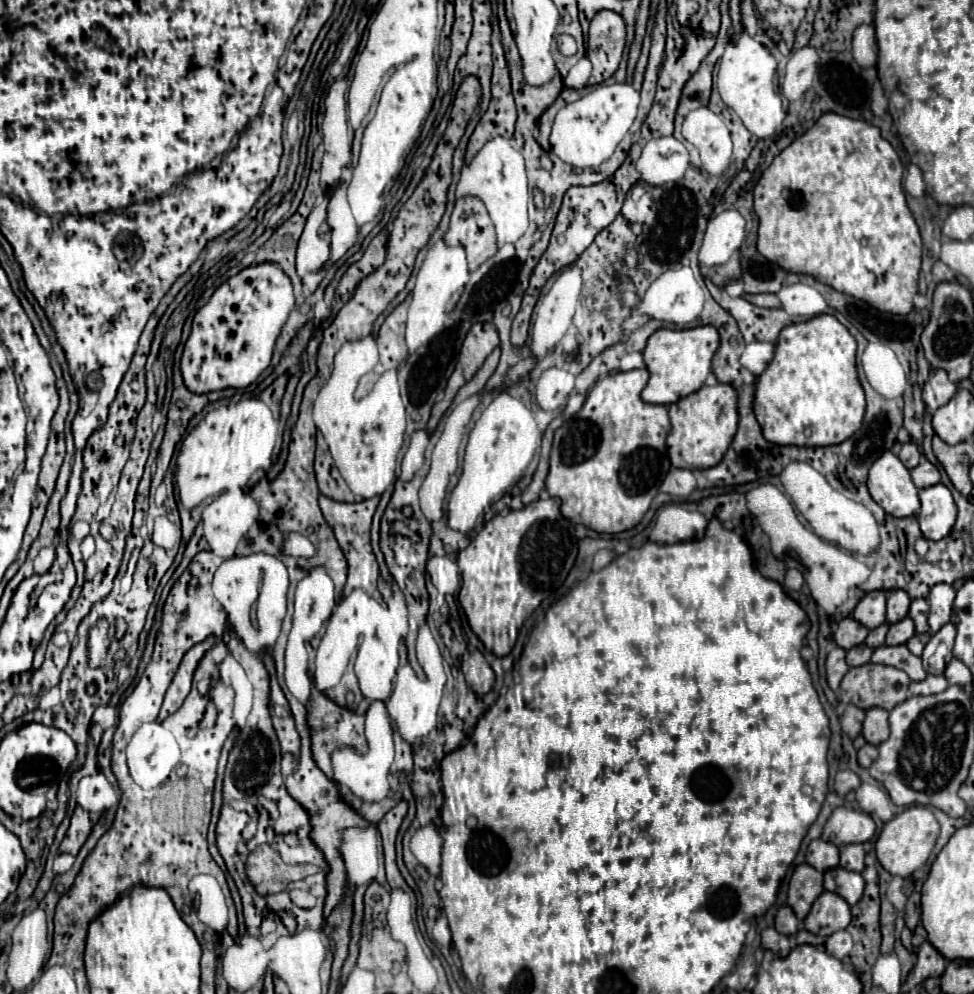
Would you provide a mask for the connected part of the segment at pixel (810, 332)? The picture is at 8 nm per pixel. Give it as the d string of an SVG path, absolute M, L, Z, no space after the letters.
M834 315L788 325L770 365L756 381L754 413L764 437L776 445L836 445L852 437L864 419L866 397L856 371L856 339Z

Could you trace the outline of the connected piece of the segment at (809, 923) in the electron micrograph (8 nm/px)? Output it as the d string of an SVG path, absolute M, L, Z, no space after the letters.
M824 891L812 905L810 915L804 921L804 927L814 933L814 935L822 935L828 937L834 931L846 929L848 923L852 921L850 915L850 905L840 899L840 895Z

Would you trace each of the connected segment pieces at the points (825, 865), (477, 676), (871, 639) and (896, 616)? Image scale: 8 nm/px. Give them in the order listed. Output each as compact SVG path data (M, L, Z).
M814 839L808 845L808 855L806 855L806 863L812 865L818 871L828 871L832 867L838 867L838 859L840 859L840 851L834 843L822 841L822 839Z
M480 651L464 653L464 657L462 657L462 671L464 671L468 687L474 693L486 695L492 689L494 671L492 671L492 667L488 665L488 661L484 659L484 655Z
M888 623L872 629L872 631L868 633L868 637L866 637L866 643L868 643L872 649L882 647L882 645L884 645L884 639L886 639L886 633L888 633Z
M892 591L888 595L888 611L886 611L886 621L888 623L898 623L900 619L904 619L908 615L908 607L910 607L910 595L906 591Z

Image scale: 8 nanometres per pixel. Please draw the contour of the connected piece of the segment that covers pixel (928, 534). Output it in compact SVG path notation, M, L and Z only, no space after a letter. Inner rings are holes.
M938 483L936 487L938 489L932 489L932 491L930 489L920 491L922 509L918 513L918 523L920 523L922 535L932 541L940 541L952 531L952 527L956 523L956 513L958 513L958 507L952 499L950 489L942 483ZM922 493L934 493L934 497L922 499Z

